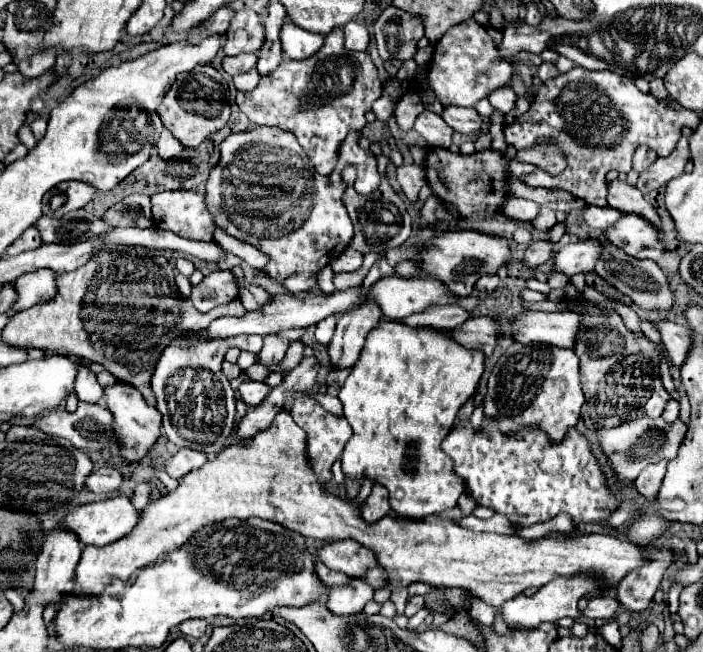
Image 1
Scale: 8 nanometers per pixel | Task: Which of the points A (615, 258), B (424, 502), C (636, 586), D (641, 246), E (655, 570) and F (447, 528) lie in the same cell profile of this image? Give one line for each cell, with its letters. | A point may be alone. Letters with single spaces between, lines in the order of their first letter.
A
B
C E
D
F

